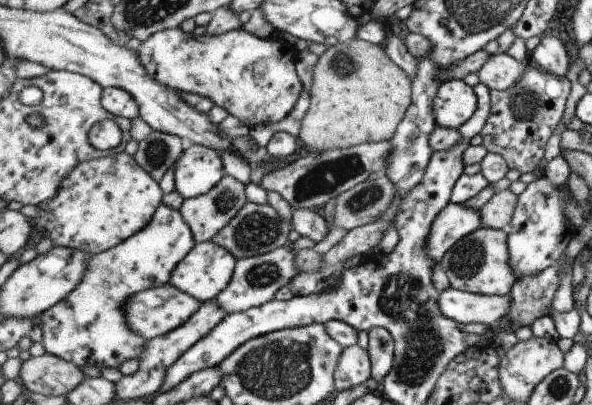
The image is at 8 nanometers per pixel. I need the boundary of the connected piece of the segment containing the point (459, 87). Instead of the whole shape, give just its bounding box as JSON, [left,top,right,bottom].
[434,79,479,129]

